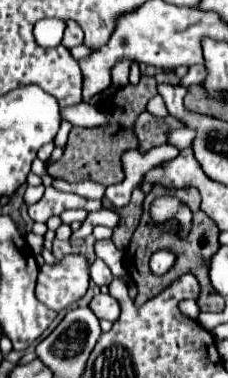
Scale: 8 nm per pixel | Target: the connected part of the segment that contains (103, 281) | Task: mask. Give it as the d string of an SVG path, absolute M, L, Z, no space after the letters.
M95 259L95 263L91 265L91 279L93 279L99 287L101 287L101 285L109 285L109 283L111 283L113 275L111 275L109 267L105 265L105 261Z

